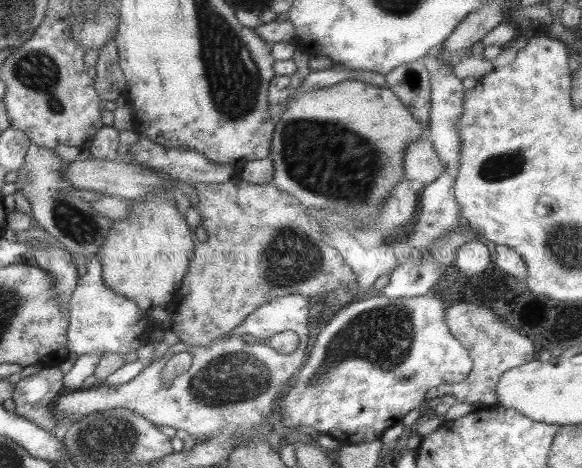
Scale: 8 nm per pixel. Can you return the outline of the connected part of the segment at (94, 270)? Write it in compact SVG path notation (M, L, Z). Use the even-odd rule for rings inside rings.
M85 254L84 257L87 272L77 281L76 289L68 304L70 318L67 349L69 353L75 353L77 356L95 354L101 357L106 353L125 355L136 351L147 341L153 327L151 311L141 311L131 299L114 293L108 285L105 285L98 254Z

